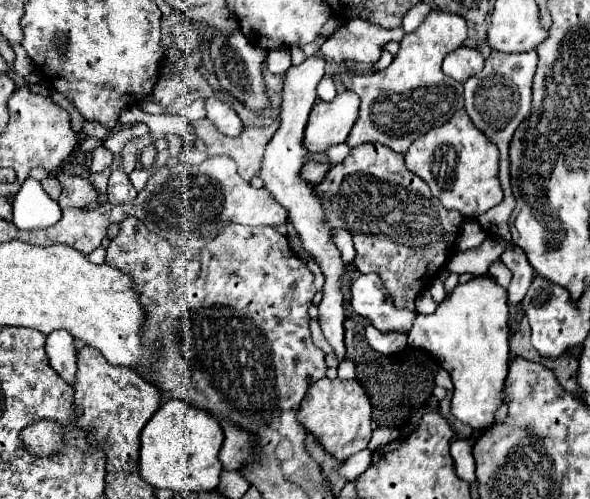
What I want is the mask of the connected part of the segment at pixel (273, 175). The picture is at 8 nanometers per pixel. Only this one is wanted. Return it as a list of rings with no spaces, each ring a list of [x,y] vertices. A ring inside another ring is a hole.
[[[307,57],[301,65],[293,65],[285,75],[285,87],[283,87],[283,103],[281,103],[281,125],[273,139],[267,143],[265,159],[261,167],[261,177],[265,181],[265,189],[271,191],[271,195],[289,211],[289,217],[309,253],[317,259],[317,263],[323,269],[325,275],[325,287],[323,287],[323,299],[317,305],[319,309],[319,325],[333,347],[333,353],[339,361],[345,359],[345,343],[343,343],[343,293],[341,293],[341,279],[345,275],[345,267],[341,261],[339,251],[335,249],[331,241],[331,229],[323,223],[323,207],[319,197],[313,193],[313,185],[305,183],[299,177],[299,169],[303,167],[303,157],[307,155],[307,149],[303,147],[303,131],[309,117],[309,111],[317,99],[315,87],[321,81],[325,73],[325,61],[319,57]]]

